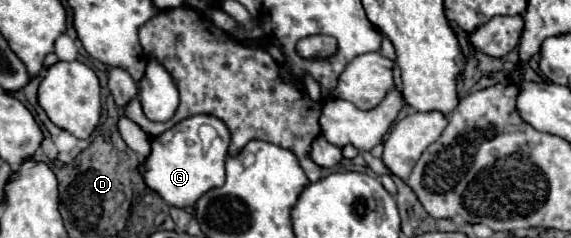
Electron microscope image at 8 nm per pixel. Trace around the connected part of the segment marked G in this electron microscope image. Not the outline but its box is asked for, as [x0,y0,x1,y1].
[139,116,229,208]

